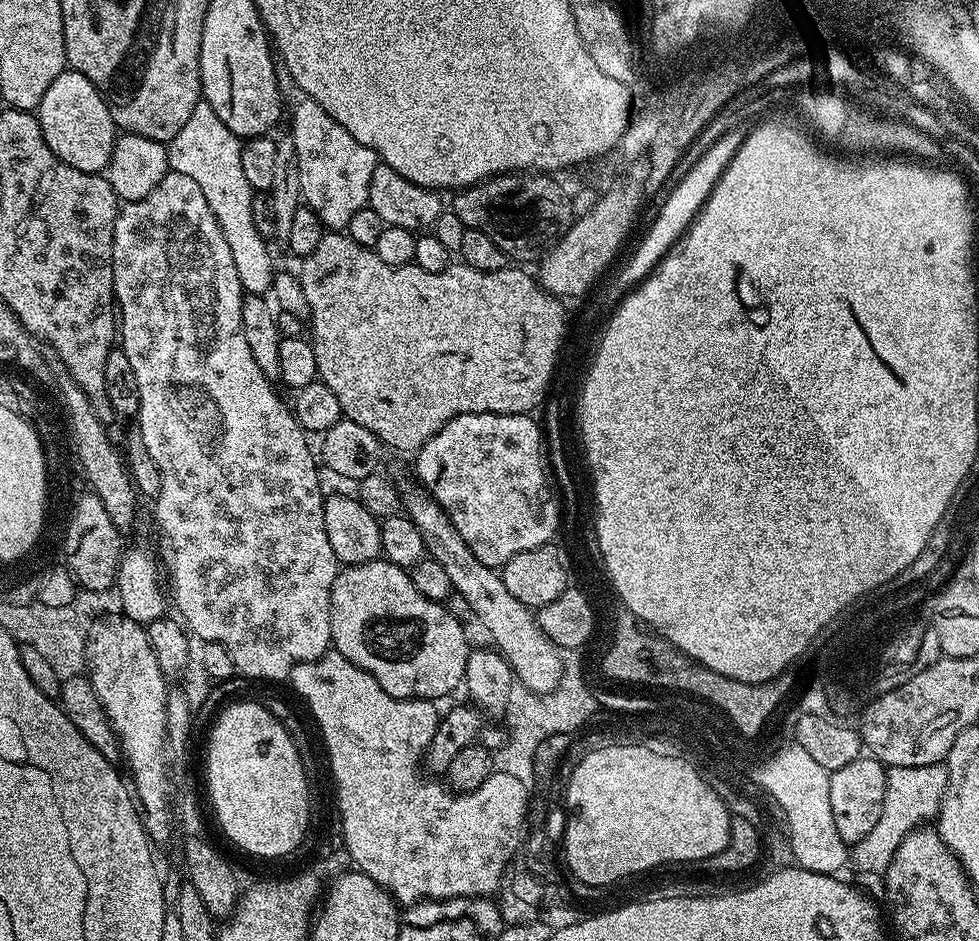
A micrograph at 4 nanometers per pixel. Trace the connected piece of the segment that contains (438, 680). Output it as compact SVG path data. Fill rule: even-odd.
M385 558L371 560L365 564L353 564L337 571L336 581L332 587L332 648L340 652L350 662L354 662L354 666L369 672L378 682L378 686L382 686L382 690L386 690L386 694L390 694L394 698L436 702L439 701L439 696L450 695L459 684L461 687L465 683L464 671L466 670L466 662L470 651L468 636L464 631L466 631L465 625L456 621L443 603L426 598L426 594L418 594L411 575L405 569L392 564L391 561Z

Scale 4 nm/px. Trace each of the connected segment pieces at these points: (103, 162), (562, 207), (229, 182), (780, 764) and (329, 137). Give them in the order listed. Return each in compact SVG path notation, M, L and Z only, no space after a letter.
M65 70L50 82L50 90L42 94L38 119L50 150L59 160L80 172L103 173L107 169L118 129L112 120L112 111L108 109L108 101L82 74Z
M510 172L503 176L493 176L479 184L471 184L469 188L459 189L450 204L450 210L462 218L465 228L483 230L490 234L490 239L516 262L543 257L568 232L574 215L569 193L559 184L557 177L542 172Z
M201 99L198 106L194 106L194 114L174 134L174 138L167 141L169 169L178 174L186 174L198 182L202 189L210 210L214 210L214 218L218 218L218 226L222 230L222 238L230 245L230 255L234 257L234 266L238 266L238 278L245 293L254 296L264 296L273 287L274 269L272 270L272 256L268 253L269 241L262 234L258 234L258 226L254 226L254 206L252 205L253 191L250 182L246 182L246 174L242 171L242 140L236 136L214 114L214 110L208 105L207 100Z
M792 742L783 758L772 757L764 772L764 780L768 781L770 789L784 803L796 839L796 852L801 855L802 863L828 875L840 870L838 868L843 864L847 865L850 848L842 842L842 838L838 838L834 814L830 810L830 773L818 766L802 746Z
M307 98L301 99L301 104L292 112L292 148L296 151L296 172L300 175L300 192L304 195L303 203L318 214L325 229L347 229L350 218L358 214L358 210L369 207L368 195L370 194L370 180L373 177L374 168L378 163L378 157L370 146L362 146L346 126L334 122L318 102Z

